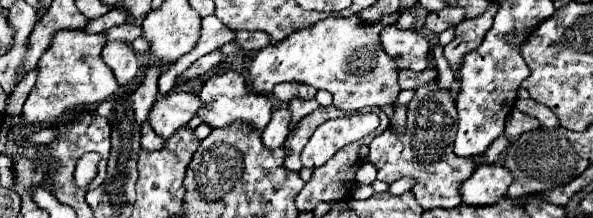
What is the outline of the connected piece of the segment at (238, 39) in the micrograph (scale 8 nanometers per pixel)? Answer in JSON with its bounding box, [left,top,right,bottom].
[233,32,269,52]

